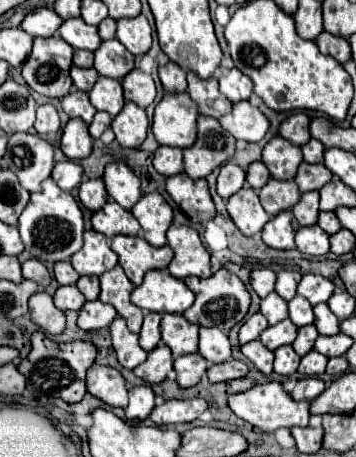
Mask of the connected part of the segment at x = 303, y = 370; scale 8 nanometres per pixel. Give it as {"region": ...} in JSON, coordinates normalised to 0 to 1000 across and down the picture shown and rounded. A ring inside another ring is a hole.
{"region":[[[874,766],[868,775],[857,775],[846,783],[834,814],[846,823],[902,823],[913,814],[913,801],[919,801],[919,783],[907,775],[896,775],[890,766]]]}

